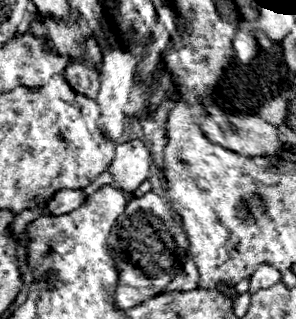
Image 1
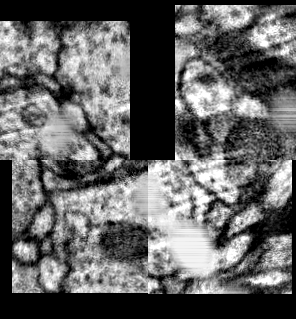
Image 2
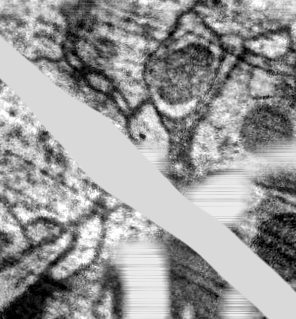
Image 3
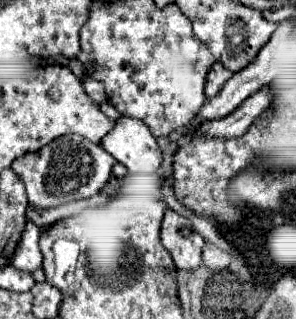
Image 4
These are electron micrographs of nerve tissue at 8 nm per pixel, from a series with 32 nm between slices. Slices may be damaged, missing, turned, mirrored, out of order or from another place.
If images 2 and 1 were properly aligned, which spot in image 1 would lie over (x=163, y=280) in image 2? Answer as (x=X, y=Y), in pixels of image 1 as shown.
(x=120, y=143)

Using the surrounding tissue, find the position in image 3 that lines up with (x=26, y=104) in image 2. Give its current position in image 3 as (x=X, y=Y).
(x=91, y=40)

